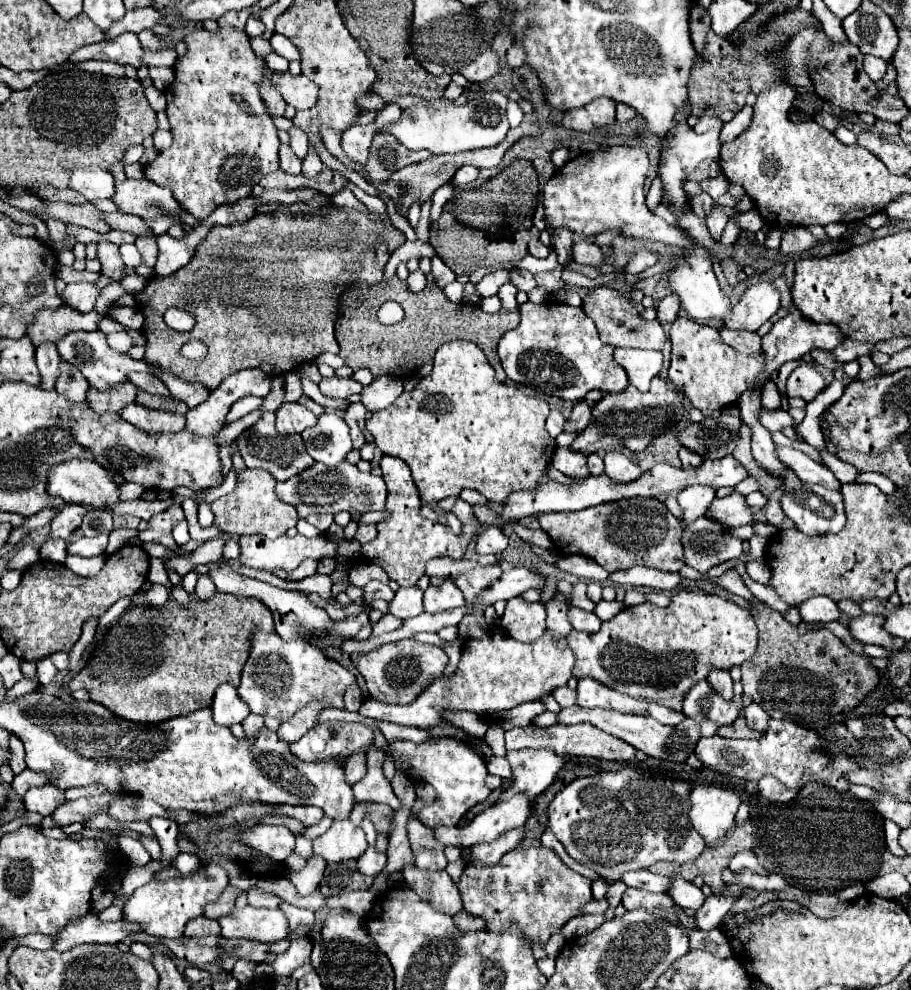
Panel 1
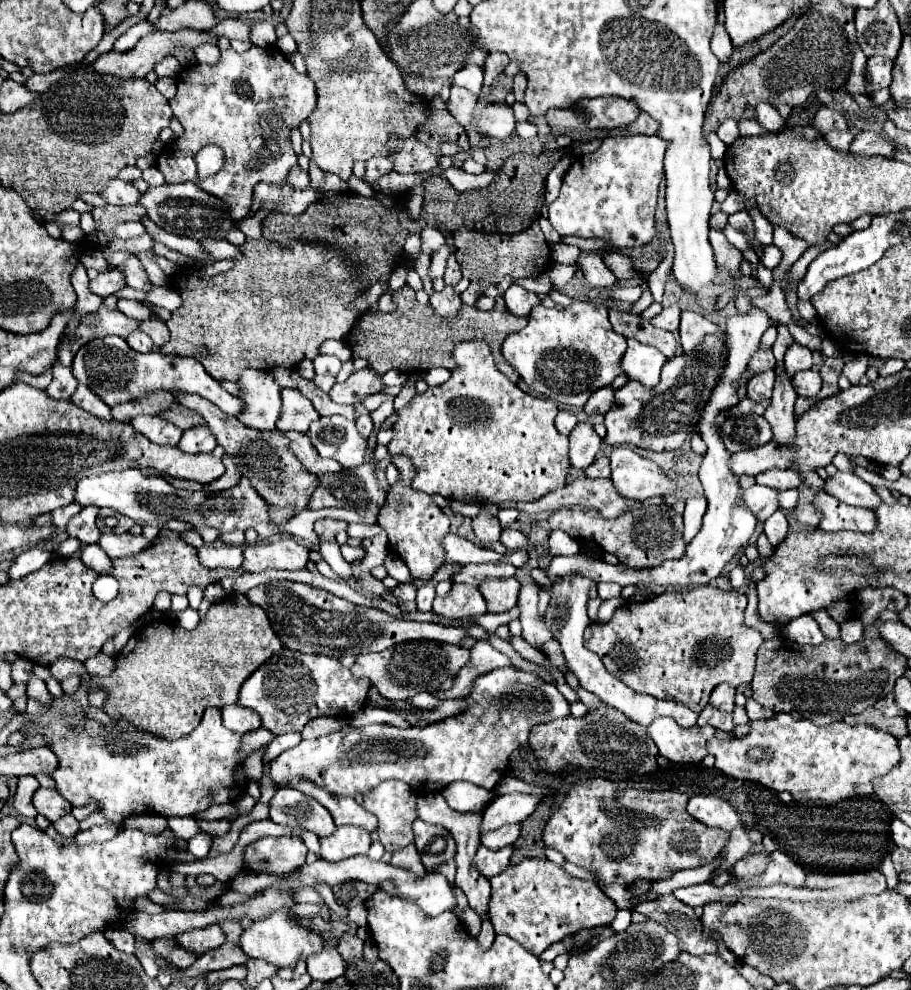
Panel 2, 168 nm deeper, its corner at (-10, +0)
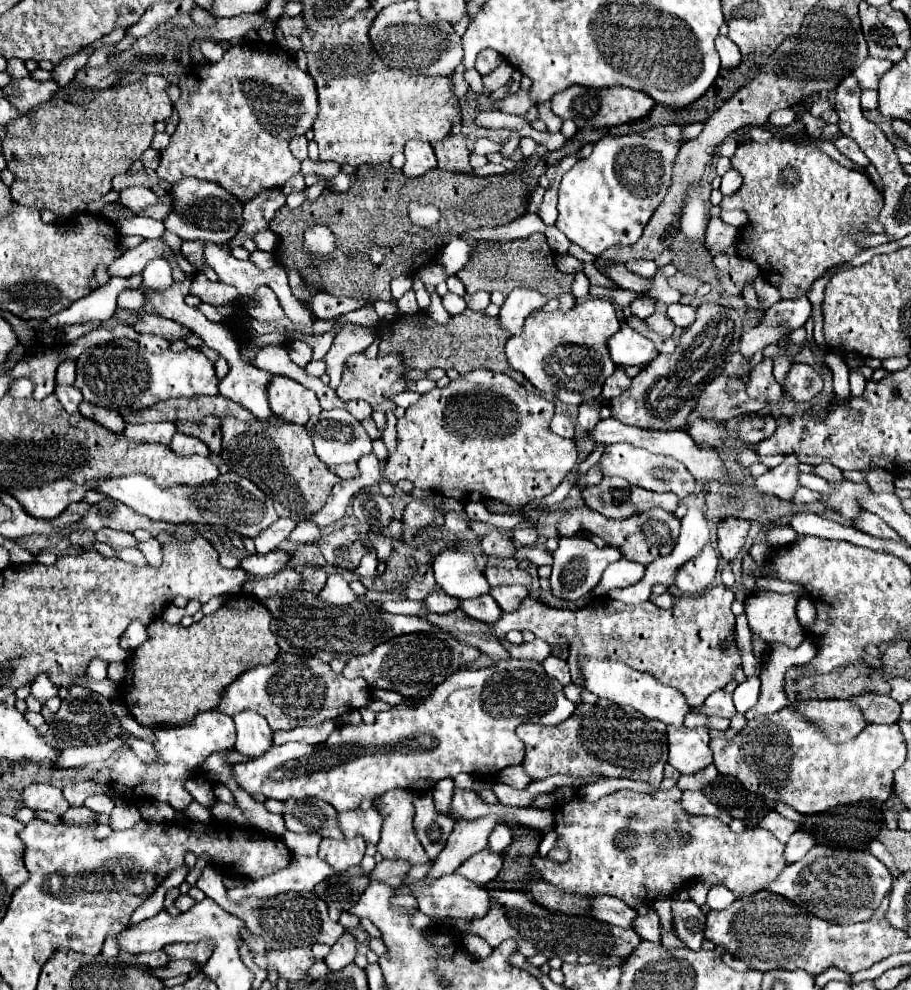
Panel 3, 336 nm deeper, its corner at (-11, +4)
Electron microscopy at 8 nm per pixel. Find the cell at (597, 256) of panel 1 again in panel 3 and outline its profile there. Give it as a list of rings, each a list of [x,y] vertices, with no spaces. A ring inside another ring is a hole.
[[[629,260],[625,266],[631,272],[635,272],[639,276],[647,276],[647,278],[655,276],[655,272],[657,272],[657,264],[653,260]]]

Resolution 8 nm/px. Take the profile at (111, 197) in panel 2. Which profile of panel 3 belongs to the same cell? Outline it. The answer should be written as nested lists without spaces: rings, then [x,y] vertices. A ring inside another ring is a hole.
[[[143,186],[125,188],[125,190],[121,190],[121,198],[119,198],[119,202],[121,202],[125,208],[133,210],[133,212],[141,212],[141,210],[145,210],[147,206],[157,204],[157,200],[159,200],[157,194],[155,194],[151,188],[143,188]]]

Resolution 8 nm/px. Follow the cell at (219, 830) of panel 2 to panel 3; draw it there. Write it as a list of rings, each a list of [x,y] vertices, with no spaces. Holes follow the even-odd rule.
[[[191,802],[191,806],[187,806],[187,818],[189,820],[201,820],[201,822],[209,822],[211,820],[211,810],[209,808],[205,808],[205,806],[201,806],[199,802]]]

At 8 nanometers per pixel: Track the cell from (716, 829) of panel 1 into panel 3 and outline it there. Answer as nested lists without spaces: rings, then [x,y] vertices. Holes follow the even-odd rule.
[[[683,792],[681,806],[687,814],[693,816],[719,816],[719,806],[709,802],[703,792]]]

